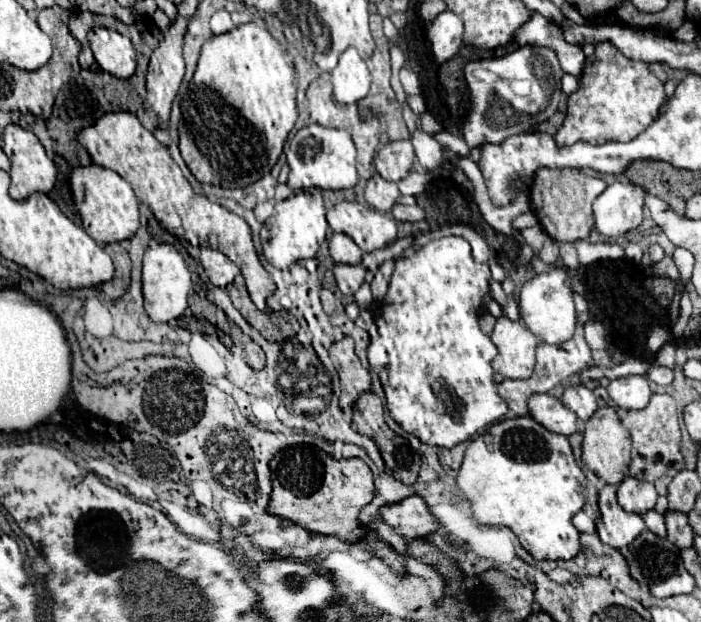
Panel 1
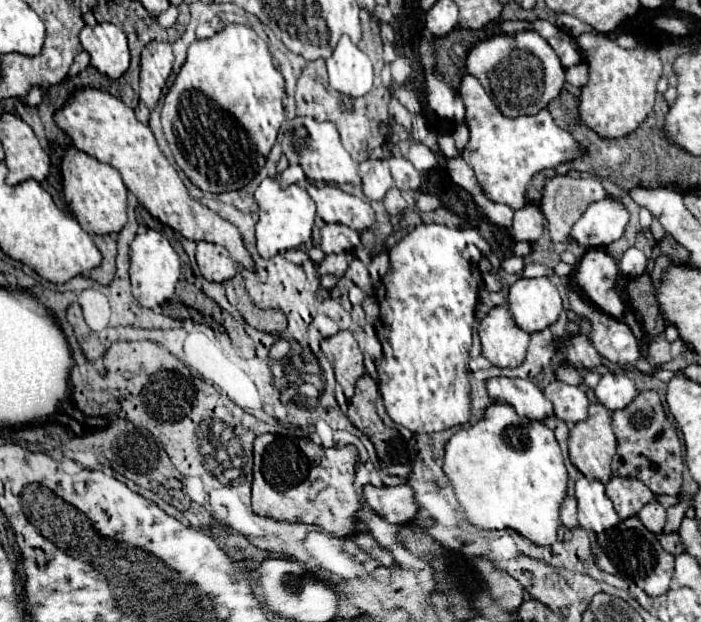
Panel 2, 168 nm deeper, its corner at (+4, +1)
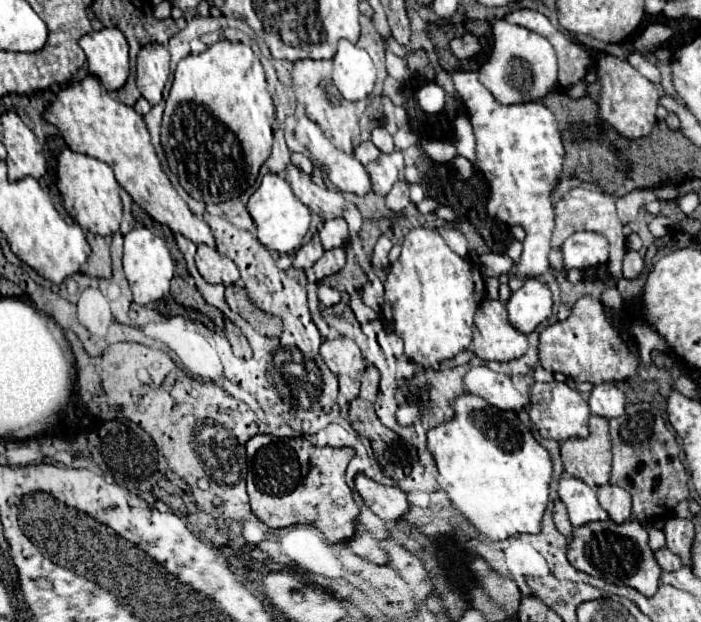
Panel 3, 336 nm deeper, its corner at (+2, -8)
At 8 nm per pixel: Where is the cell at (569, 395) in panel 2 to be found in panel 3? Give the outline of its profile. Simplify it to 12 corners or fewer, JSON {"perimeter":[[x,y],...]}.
{"perimeter":[[535,381],[527,413],[545,439],[583,439],[587,401],[563,381]]}

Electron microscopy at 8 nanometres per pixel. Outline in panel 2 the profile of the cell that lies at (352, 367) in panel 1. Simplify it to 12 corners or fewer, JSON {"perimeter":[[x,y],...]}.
{"perimeter":[[351,332],[321,342],[333,362],[343,412],[363,376],[363,354]]}

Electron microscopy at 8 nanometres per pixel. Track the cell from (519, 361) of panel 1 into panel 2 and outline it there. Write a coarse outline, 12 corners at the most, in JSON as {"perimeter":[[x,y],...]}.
{"perimeter":[[505,306],[479,330],[483,356],[499,368],[525,362],[529,334]]}

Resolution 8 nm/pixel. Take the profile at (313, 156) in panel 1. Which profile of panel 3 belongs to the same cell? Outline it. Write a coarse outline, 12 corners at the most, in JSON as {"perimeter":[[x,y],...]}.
{"perimeter":[[307,117],[285,119],[285,141],[343,193],[373,191],[367,169]]}

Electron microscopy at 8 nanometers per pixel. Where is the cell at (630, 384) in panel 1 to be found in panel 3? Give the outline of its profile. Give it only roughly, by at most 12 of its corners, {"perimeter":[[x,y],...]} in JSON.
{"perimeter":[[615,383],[589,393],[589,411],[613,419],[625,411],[625,395]]}

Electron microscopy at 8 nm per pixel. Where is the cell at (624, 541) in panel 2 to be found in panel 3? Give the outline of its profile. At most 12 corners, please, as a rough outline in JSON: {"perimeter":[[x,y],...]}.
{"perimeter":[[637,521],[577,527],[567,561],[655,595],[661,567]]}

